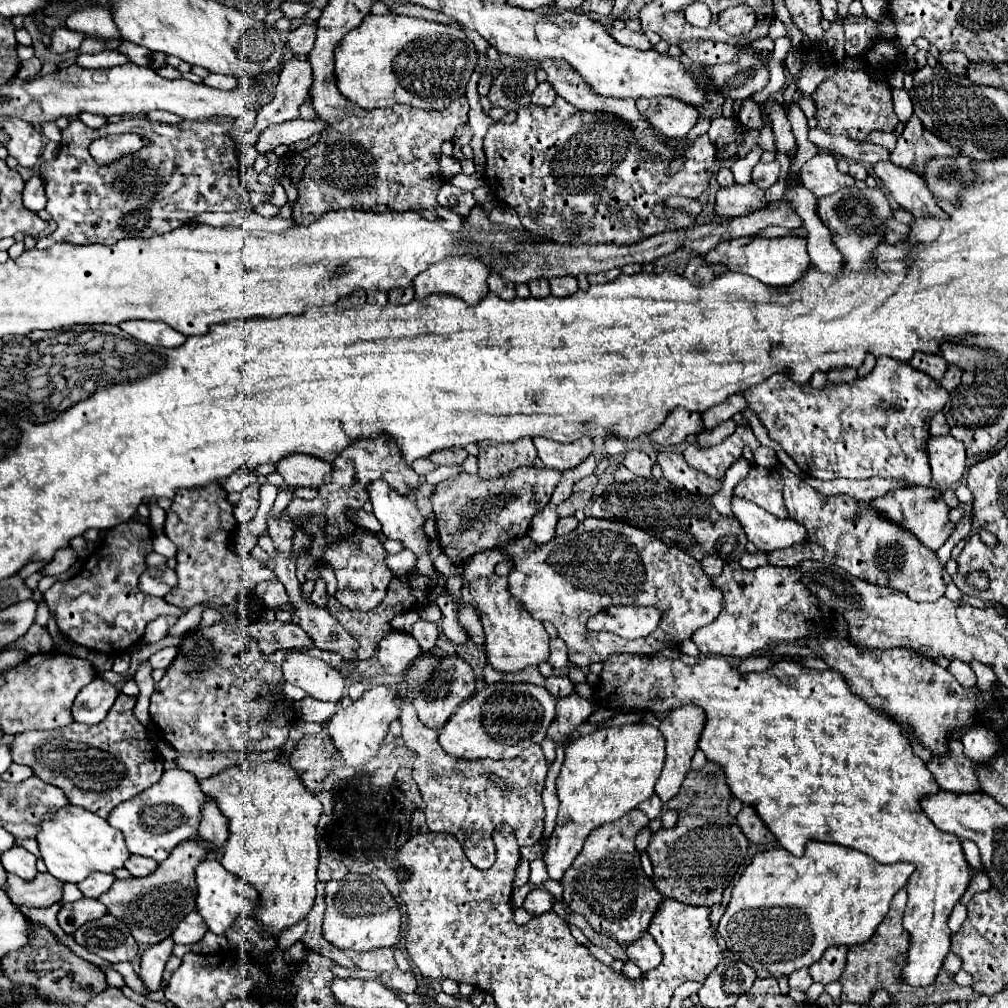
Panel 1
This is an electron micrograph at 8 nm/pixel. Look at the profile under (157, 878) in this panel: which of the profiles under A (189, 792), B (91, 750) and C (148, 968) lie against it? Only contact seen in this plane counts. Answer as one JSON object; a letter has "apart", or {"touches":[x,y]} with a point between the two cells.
{"A":{"touches":[174,848]},"B":"apart","C":{"touches":[157,943]}}

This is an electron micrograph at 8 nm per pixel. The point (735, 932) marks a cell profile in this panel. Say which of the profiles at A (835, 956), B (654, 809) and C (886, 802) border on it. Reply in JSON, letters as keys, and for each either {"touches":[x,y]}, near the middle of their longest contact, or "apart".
{"A":{"touches":[826,949]},"B":"apart","C":{"touches":[854,849]}}

